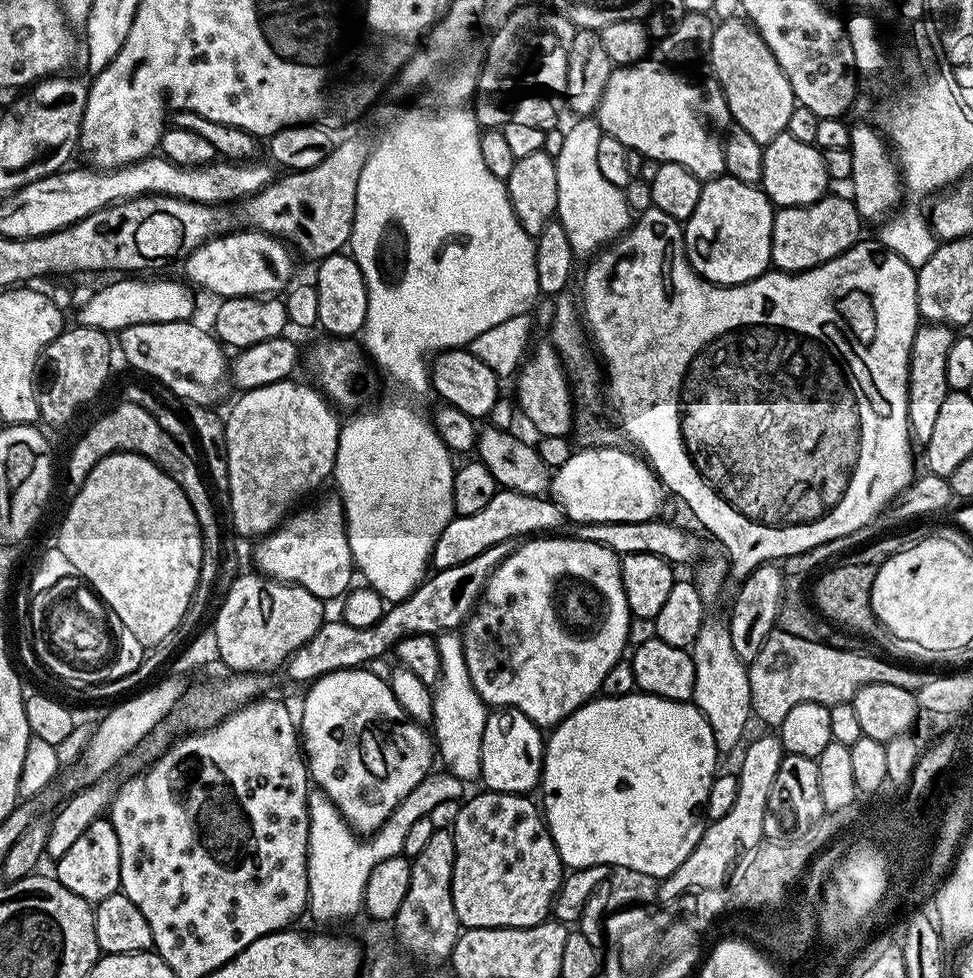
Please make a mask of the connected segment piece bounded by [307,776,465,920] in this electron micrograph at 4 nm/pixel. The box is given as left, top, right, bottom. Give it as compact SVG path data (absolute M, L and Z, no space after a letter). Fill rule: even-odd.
M452 776L446 777L444 784L432 783L431 779L427 779L420 783L420 787L410 790L410 794L406 794L402 803L389 814L388 820L382 827L376 829L371 838L365 839L368 840L365 844L356 841L357 833L327 796L309 795L307 911L312 912L314 919L344 920L347 916L354 915L356 910L358 912L364 902L364 891L366 882L370 878L370 870L374 870L378 862L403 853L410 826L414 826L418 818L432 816L435 808L442 807L447 800L459 801L465 795L463 786Z

